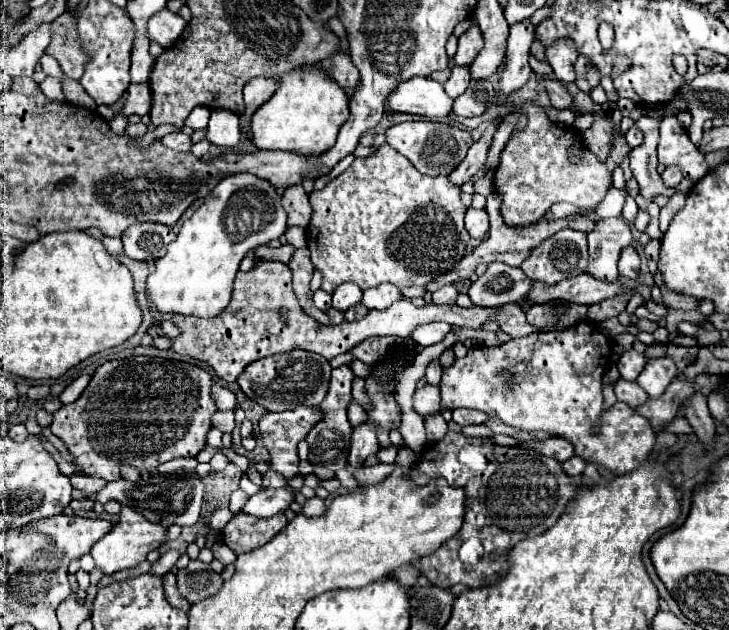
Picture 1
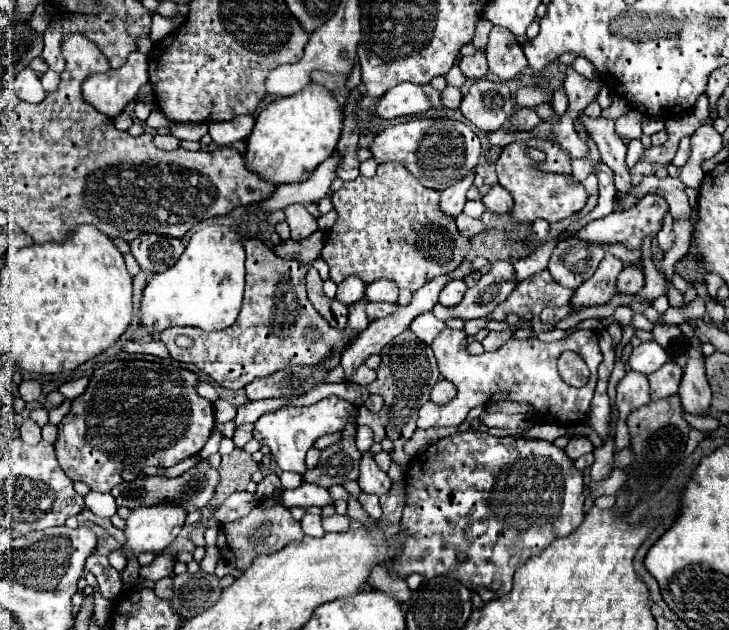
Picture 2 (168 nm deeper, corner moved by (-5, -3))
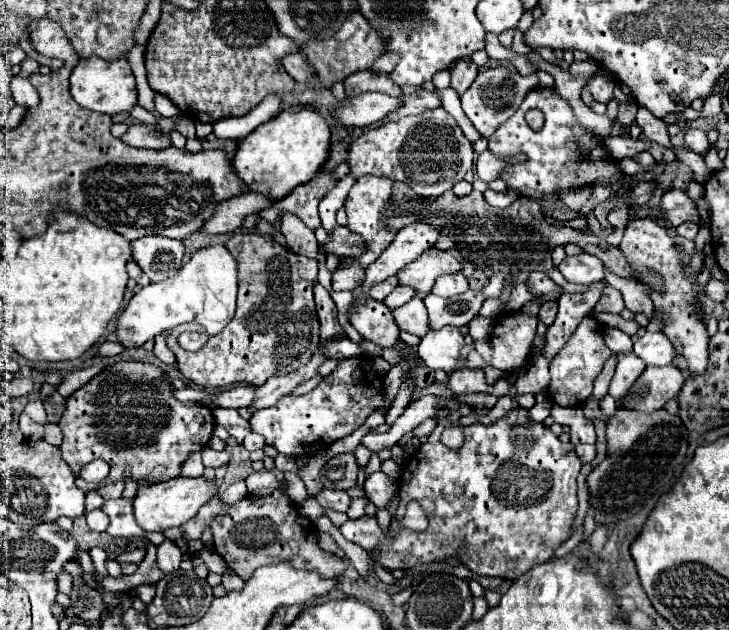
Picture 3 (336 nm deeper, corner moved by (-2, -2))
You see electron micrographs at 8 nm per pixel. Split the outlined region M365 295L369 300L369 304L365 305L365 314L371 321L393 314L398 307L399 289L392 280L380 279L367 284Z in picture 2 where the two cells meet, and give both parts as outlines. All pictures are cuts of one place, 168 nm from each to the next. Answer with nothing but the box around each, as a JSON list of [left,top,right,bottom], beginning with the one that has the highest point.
[[365,279,399,302],[365,302,398,321]]

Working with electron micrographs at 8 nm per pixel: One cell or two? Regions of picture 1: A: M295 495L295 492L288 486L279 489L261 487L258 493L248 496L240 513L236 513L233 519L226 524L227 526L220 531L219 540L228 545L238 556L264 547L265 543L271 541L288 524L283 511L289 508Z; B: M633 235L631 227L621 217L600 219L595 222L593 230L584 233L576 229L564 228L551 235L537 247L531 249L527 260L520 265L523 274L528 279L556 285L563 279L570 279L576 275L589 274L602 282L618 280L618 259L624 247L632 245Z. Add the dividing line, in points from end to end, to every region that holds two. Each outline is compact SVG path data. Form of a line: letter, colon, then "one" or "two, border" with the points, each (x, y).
A: two, border (282, 512), (276, 512), (267, 517), (253, 516), (244, 512), (240, 513)
B: two, border (586, 233), (588, 255), (586, 273)

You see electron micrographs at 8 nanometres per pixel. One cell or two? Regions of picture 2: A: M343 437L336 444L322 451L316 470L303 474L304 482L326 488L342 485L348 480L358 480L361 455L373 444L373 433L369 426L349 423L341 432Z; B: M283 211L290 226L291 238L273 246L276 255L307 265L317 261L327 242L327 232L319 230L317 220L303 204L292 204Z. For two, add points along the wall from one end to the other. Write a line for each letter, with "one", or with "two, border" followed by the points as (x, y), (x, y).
A: two, border (357, 425), (354, 442), (361, 454)
B: two, border (318, 229), (306, 238), (299, 240), (291, 238)

